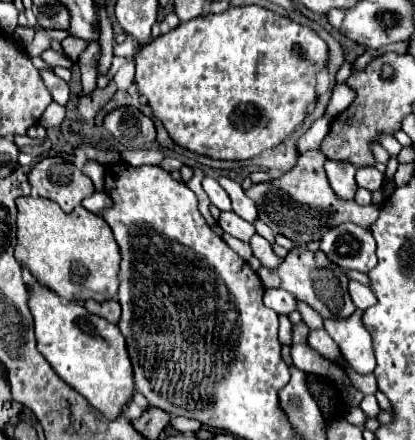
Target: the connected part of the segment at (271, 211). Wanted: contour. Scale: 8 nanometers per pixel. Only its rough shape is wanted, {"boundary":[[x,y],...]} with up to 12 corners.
{"boundary":[[320,150],[246,196],[296,244],[342,222],[370,228],[378,206],[340,200]]}

